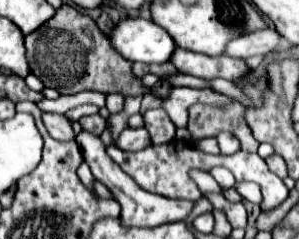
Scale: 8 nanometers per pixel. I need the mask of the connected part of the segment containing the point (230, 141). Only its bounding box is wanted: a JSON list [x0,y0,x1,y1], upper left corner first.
[217,133,239,155]

